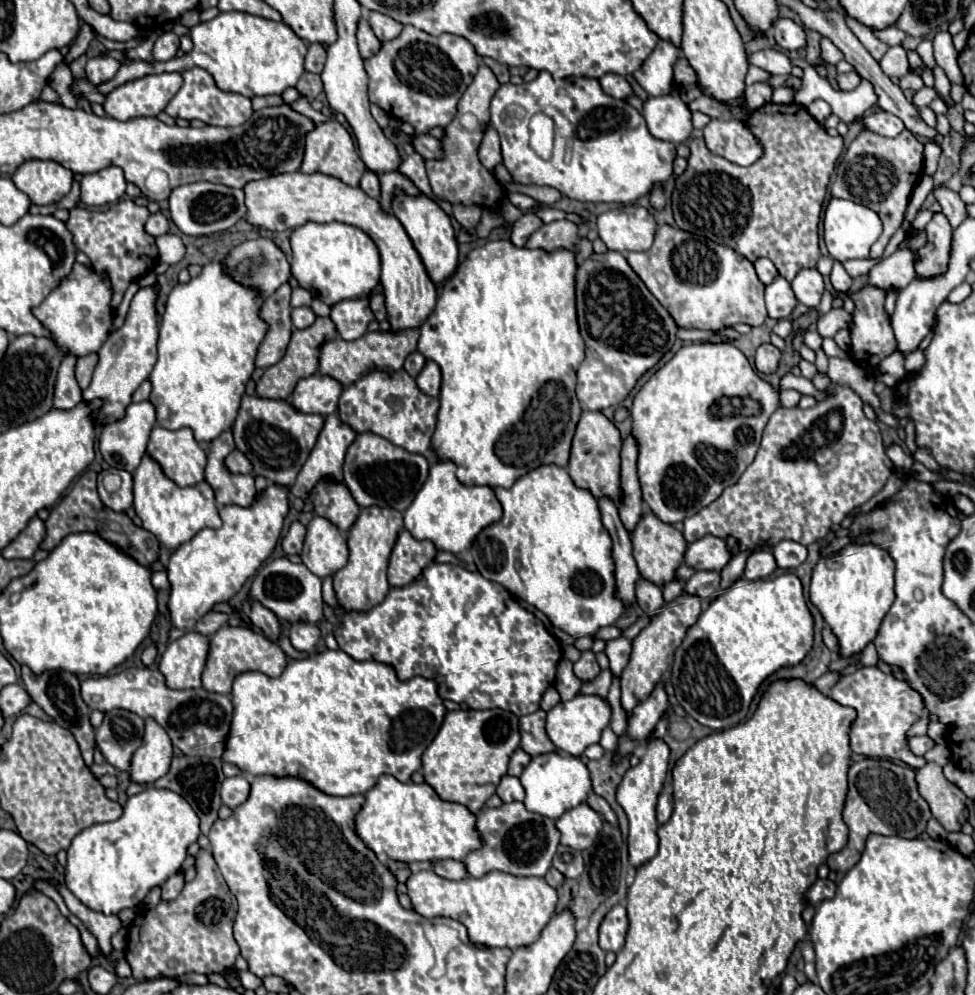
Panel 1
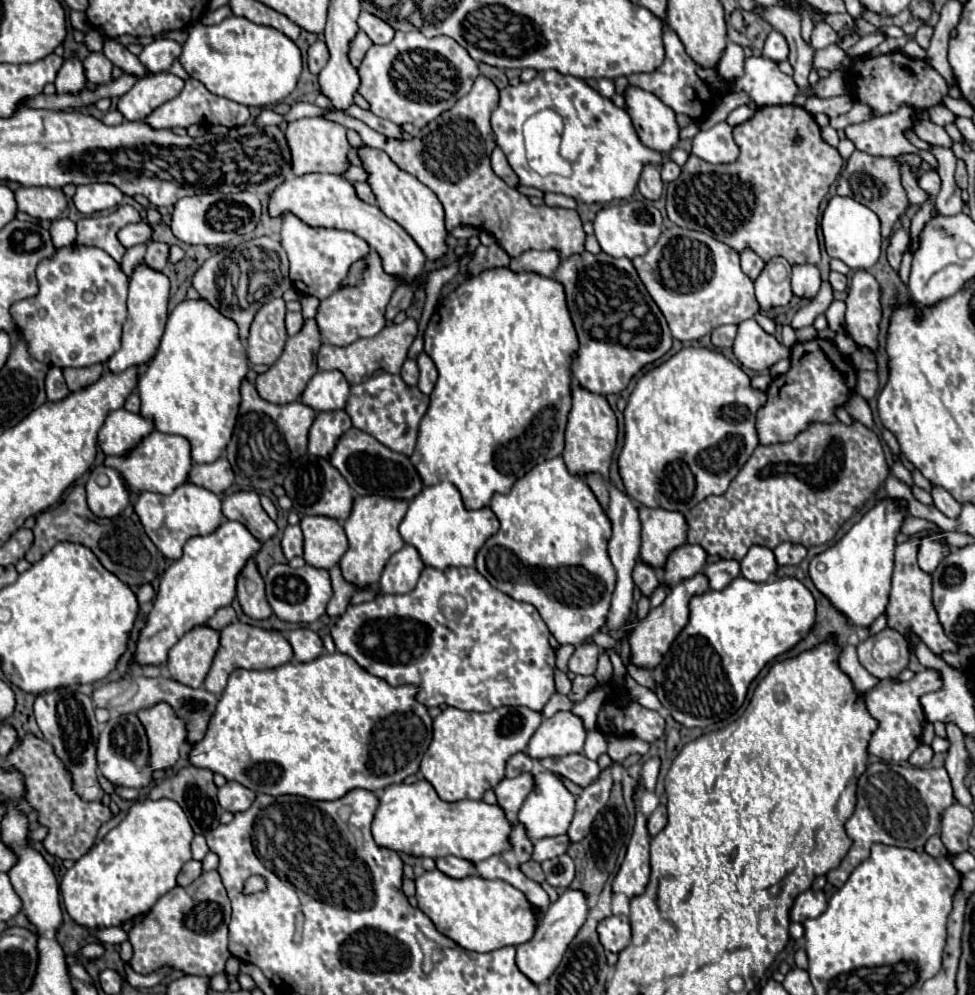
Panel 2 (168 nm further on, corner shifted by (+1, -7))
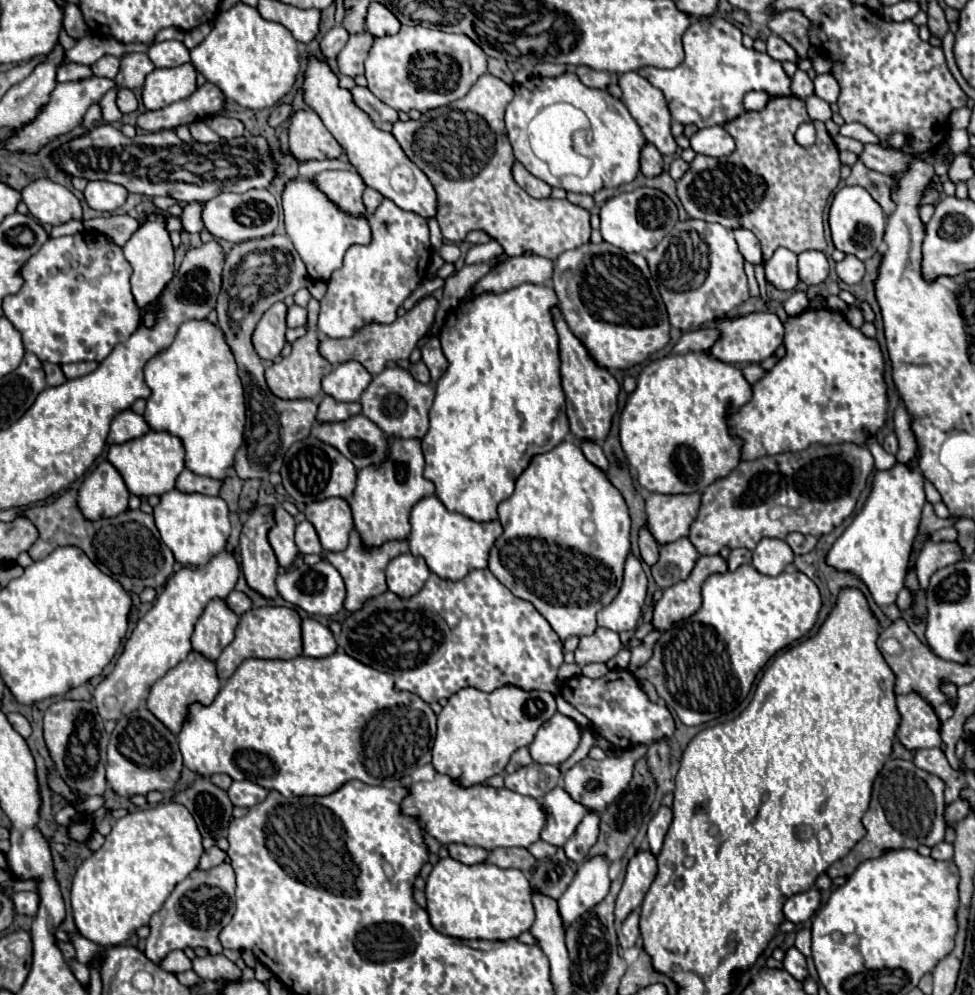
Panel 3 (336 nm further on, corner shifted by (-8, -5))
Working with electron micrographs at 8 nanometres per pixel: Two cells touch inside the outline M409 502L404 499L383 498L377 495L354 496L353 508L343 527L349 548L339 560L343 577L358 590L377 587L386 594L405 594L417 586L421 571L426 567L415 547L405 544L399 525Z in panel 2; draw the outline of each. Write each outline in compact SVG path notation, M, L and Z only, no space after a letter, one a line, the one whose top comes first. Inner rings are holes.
M377 495L354 496L351 513L343 522L349 548L338 565L343 577L347 582L354 583L358 590L377 587L387 560L404 547L405 541L399 533L399 525L408 507L409 502L404 499L383 498Z
M405 544L387 560L377 588L386 594L405 594L417 586L424 567L417 549Z

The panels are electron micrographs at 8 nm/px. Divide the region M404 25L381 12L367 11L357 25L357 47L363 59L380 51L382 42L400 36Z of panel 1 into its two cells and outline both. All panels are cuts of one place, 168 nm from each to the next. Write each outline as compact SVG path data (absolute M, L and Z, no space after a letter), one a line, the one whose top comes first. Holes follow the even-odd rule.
M367 11L365 13L372 31L380 42L394 40L394 38L400 36L402 30L404 30L402 23L393 20L393 18L386 14L374 11Z
M366 13L358 21L356 36L359 54L363 59L374 56L374 54L380 51L382 42L376 38L376 35L372 31Z

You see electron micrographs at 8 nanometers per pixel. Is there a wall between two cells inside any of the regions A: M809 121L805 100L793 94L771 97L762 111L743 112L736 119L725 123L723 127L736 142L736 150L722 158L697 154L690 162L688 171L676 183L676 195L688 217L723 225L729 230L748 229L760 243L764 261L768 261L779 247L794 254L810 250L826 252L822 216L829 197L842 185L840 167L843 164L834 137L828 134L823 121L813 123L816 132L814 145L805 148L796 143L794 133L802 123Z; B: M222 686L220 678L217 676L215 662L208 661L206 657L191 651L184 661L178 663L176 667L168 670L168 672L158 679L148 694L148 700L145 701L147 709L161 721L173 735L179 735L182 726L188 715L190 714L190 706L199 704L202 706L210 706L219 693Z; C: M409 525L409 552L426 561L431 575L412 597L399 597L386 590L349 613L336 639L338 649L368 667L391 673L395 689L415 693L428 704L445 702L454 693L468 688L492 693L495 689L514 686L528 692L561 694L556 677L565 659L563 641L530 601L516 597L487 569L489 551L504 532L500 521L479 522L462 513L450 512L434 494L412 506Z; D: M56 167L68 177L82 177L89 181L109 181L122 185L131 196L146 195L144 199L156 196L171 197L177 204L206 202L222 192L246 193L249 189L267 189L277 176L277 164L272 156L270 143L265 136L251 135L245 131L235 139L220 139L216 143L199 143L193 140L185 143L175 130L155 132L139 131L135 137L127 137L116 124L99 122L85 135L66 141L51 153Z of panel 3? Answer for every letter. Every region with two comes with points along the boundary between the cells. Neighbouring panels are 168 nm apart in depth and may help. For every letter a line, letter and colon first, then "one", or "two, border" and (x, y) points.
A: one
B: one
C: two, border (486, 568), (474, 568), (456, 580), (444, 578), (433, 572), (431, 573)
D: one

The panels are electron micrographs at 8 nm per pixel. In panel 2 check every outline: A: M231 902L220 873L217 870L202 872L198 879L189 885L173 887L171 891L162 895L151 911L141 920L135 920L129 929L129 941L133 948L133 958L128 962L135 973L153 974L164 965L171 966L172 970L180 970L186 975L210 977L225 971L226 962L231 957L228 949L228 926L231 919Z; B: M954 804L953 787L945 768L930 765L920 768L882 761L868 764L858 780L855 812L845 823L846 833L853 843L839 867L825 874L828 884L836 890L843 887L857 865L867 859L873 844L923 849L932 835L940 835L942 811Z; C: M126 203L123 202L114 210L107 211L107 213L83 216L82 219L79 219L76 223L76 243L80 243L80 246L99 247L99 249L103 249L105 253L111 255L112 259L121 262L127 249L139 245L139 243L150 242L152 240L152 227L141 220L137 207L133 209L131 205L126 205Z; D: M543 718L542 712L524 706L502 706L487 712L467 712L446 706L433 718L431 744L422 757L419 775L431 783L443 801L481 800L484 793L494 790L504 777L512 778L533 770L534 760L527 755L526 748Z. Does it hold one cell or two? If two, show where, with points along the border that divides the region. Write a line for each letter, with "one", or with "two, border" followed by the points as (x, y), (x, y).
A: one
B: one
C: two, border (142, 221), (126, 224), (117, 232), (118, 240), (126, 249)
D: two, border (525, 752), (515, 752), (505, 762), (505, 776)

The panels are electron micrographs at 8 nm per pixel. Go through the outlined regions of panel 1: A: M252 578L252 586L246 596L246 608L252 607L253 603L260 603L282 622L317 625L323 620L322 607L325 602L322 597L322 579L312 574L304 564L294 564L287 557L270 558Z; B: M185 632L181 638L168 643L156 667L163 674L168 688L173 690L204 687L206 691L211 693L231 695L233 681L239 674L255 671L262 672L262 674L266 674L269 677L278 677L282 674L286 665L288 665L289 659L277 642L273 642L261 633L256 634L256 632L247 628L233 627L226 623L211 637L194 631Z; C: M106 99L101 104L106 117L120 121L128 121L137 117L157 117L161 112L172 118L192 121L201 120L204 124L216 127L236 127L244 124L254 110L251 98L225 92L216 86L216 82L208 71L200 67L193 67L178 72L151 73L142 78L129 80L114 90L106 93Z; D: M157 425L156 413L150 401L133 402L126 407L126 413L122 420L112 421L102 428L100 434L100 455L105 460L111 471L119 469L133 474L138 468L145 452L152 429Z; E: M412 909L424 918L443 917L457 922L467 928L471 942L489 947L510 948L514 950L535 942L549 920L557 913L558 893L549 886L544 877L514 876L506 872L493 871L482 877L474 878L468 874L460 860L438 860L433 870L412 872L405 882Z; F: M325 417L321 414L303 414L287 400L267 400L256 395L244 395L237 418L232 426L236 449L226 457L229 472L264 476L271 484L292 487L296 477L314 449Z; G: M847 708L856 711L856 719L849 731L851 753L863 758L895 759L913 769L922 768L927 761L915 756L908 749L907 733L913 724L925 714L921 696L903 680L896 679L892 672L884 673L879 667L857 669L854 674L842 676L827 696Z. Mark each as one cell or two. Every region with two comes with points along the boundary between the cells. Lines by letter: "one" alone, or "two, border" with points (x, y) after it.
A: one
B: two, border (209, 637), (207, 656), (200, 676), (202, 686)
C: two, border (181, 73), (181, 85), (165, 105), (165, 110)
D: one
E: two, border (432, 871), (445, 879), (453, 880), (463, 879), (468, 874)
F: two, border (236, 449), (239, 449), (249, 460), (252, 465), (253, 474)
G: one

